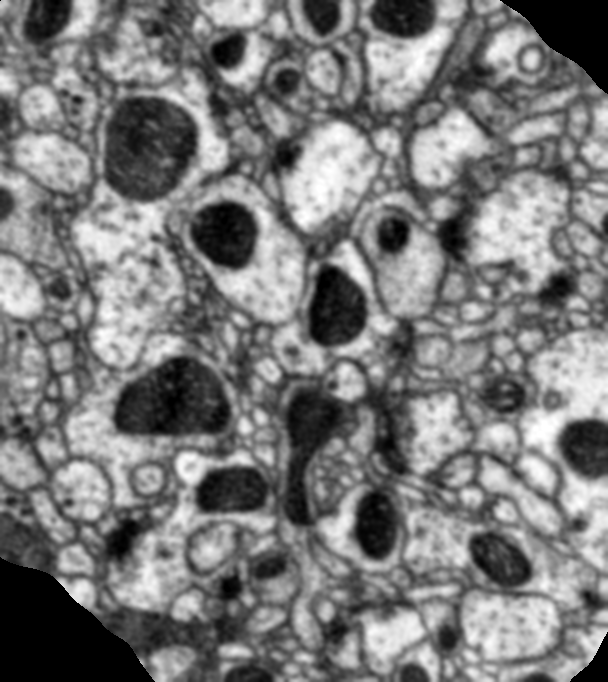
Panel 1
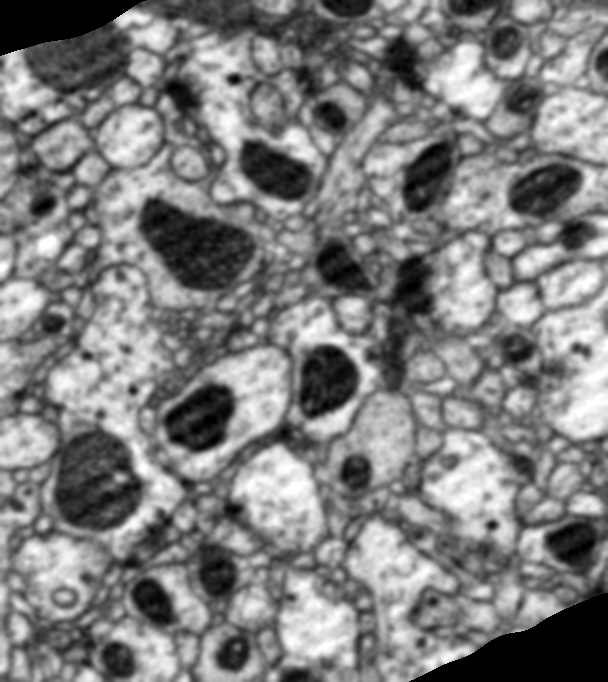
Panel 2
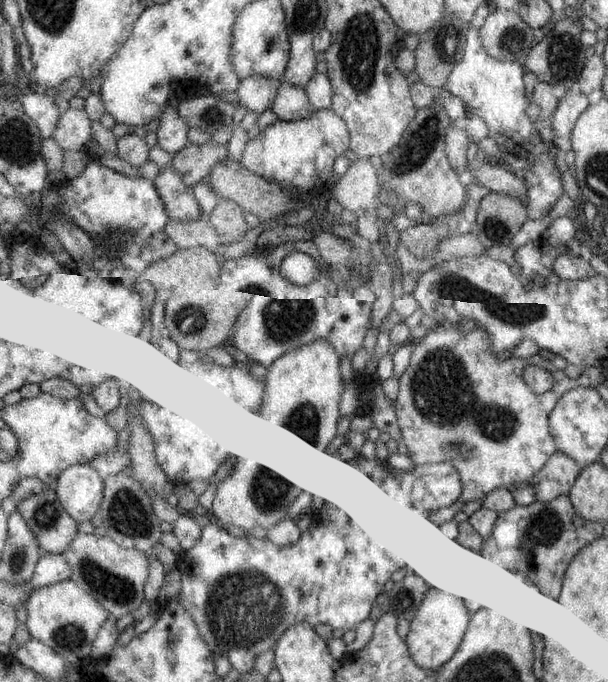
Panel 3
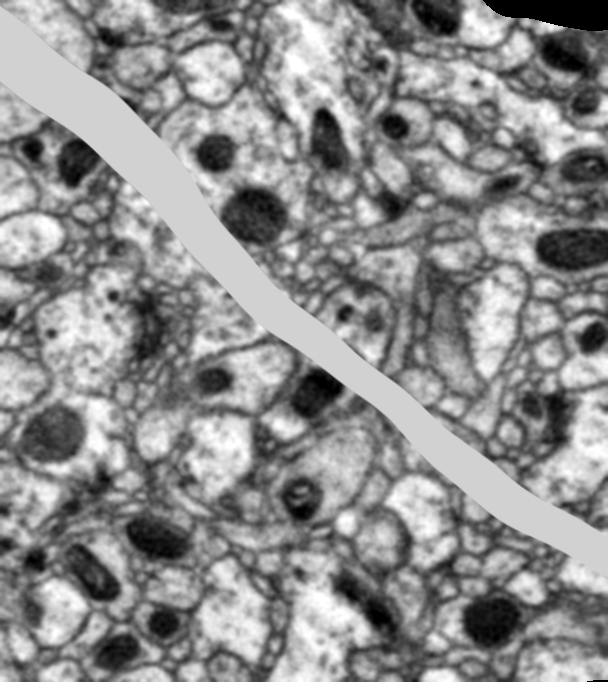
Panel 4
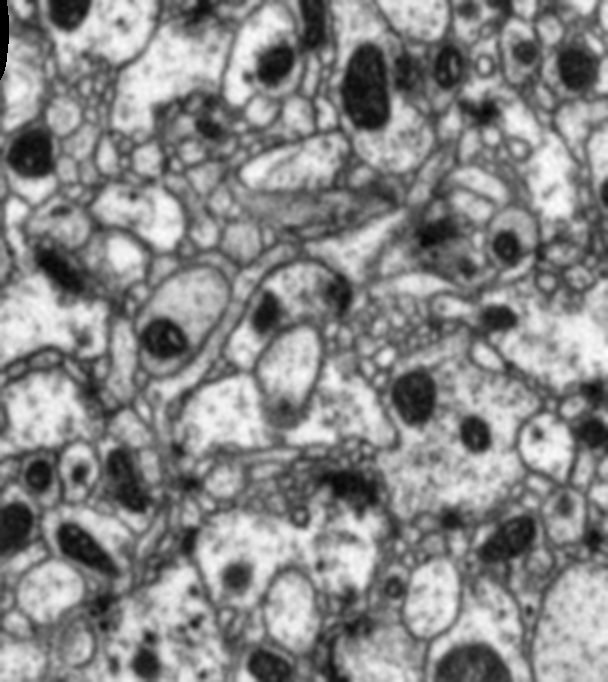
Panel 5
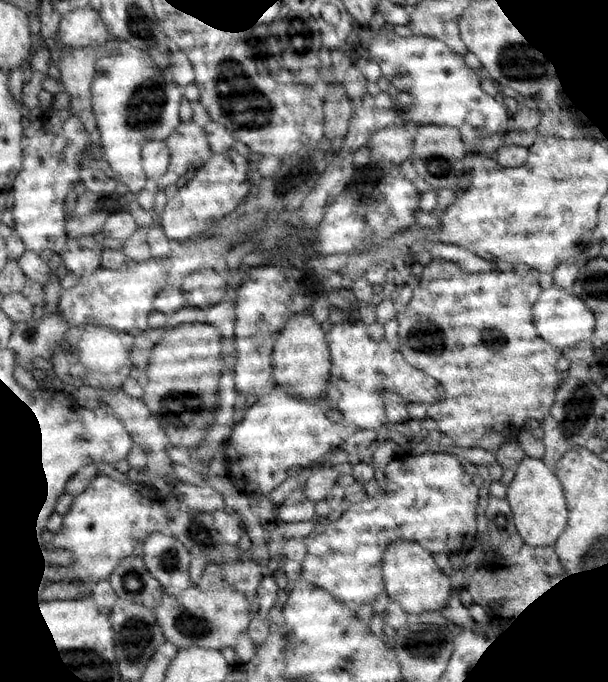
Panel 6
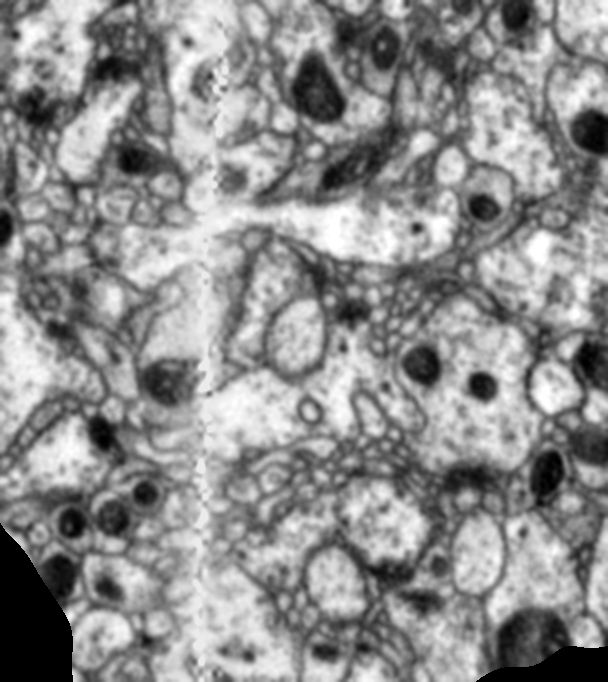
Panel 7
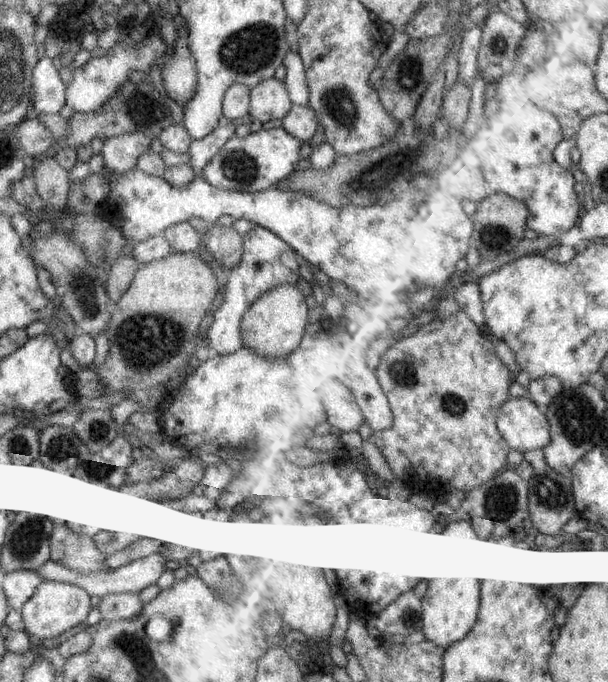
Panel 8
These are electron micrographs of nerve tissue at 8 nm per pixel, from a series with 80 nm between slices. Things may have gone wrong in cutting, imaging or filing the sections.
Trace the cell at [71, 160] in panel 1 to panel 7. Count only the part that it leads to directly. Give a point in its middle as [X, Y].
[336, 583]

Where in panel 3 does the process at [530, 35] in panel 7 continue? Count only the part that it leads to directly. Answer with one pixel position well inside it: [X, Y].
[569, 106]

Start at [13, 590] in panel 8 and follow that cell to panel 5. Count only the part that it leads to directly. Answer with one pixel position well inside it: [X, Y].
[37, 552]

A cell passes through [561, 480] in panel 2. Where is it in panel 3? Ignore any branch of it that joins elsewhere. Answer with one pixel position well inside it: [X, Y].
[74, 133]

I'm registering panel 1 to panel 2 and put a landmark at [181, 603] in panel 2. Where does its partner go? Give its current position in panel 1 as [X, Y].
[262, 55]

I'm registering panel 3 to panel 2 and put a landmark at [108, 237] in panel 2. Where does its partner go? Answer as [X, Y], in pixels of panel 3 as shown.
[493, 476]

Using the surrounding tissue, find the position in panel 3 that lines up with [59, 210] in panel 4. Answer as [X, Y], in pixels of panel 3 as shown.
[488, 550]

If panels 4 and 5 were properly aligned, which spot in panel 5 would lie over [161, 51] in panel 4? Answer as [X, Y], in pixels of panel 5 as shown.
[574, 493]

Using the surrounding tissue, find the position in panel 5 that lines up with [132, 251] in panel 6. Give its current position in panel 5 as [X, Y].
[195, 180]

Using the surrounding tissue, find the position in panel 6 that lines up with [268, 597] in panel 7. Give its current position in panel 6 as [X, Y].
[347, 605]

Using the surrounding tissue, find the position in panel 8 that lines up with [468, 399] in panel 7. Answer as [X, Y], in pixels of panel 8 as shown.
[440, 412]

